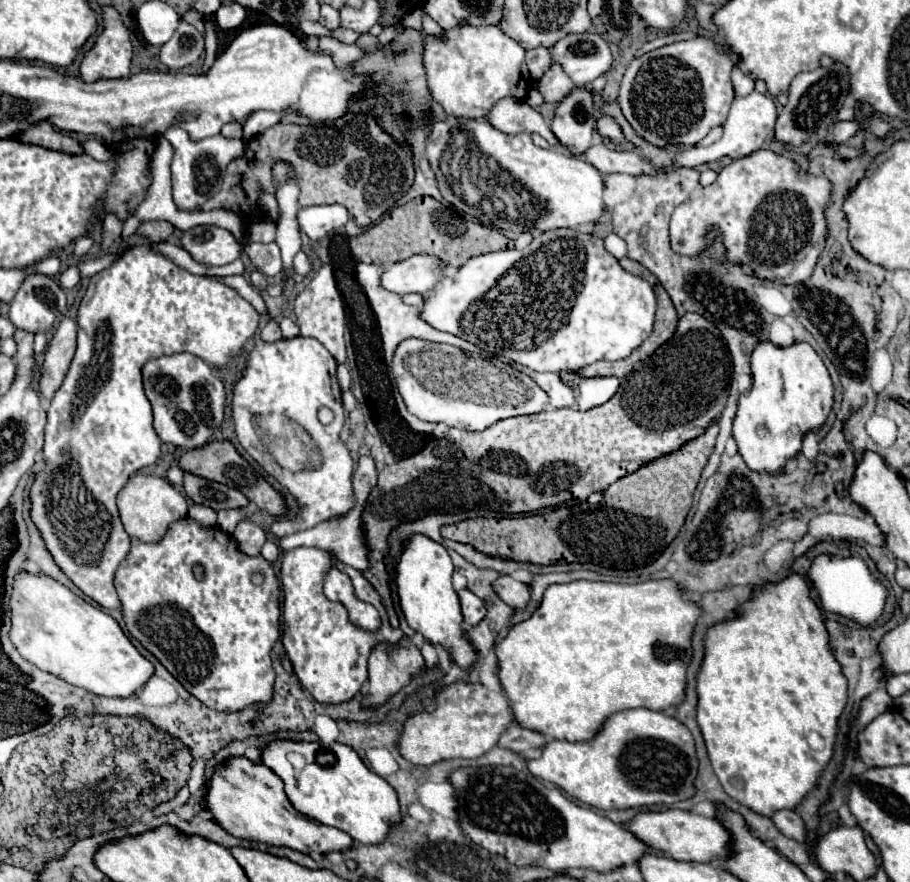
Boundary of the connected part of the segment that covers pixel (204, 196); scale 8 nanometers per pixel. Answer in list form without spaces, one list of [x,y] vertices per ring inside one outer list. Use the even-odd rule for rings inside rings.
[[[169,126],[165,132],[165,138],[173,144],[175,148],[175,158],[171,164],[171,176],[173,176],[173,202],[179,210],[183,212],[193,212],[201,208],[209,198],[213,198],[223,184],[225,168],[231,160],[241,158],[245,152],[247,142],[243,138],[229,140],[225,136],[211,136],[207,140],[193,142],[187,132],[179,126]]]

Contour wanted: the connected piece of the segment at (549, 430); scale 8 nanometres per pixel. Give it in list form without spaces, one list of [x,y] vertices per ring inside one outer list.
[[[687,312],[683,318],[679,318],[673,338],[659,346],[653,356],[637,362],[633,372],[623,378],[623,384],[609,402],[587,412],[577,408],[559,408],[531,416],[515,416],[493,424],[485,432],[463,432],[451,428],[441,438],[429,442],[419,454],[385,466],[363,512],[363,528],[371,550],[371,568],[363,572],[363,576],[381,594],[391,626],[399,628],[399,618],[393,608],[385,556],[389,552],[389,532],[401,522],[421,520],[429,514],[463,514],[463,510],[489,510],[493,512],[491,516],[513,518],[569,500],[587,500],[593,492],[605,492],[619,478],[661,456],[677,452],[689,440],[701,436],[715,420],[719,420],[729,396],[731,374],[731,354],[721,332],[703,316]]]

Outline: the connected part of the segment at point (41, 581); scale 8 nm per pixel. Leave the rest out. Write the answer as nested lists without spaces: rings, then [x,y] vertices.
[[[21,572],[11,596],[11,642],[23,658],[43,672],[85,688],[97,696],[125,698],[135,694],[153,676],[155,666],[131,644],[113,616],[91,606],[53,578]]]

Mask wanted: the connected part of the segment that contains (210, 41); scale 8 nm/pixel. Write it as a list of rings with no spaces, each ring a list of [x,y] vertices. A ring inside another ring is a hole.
[[[207,20],[207,36],[205,36],[205,62],[203,62],[203,74],[209,72],[209,68],[215,62],[215,54],[217,54],[217,36],[215,36],[215,28],[213,22]]]

